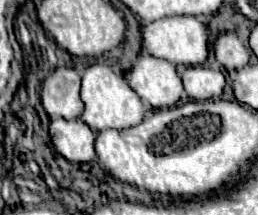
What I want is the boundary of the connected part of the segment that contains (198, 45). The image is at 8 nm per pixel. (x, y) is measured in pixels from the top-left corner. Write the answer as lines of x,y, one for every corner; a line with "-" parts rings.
136,17
140,24
140,33
142,37
142,50
148,55
154,55
158,59
166,59
174,65
202,65
208,57
208,35
204,23
200,23
196,17
164,17
152,23
142,23

